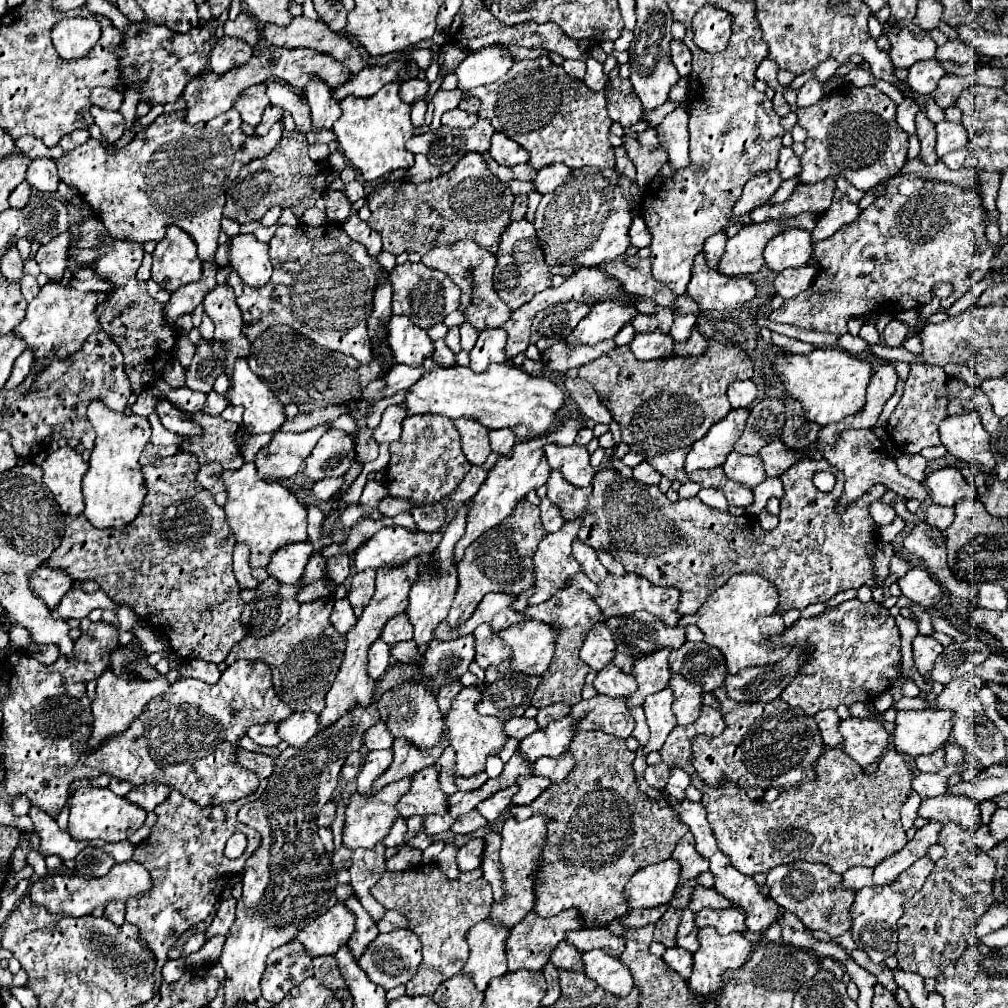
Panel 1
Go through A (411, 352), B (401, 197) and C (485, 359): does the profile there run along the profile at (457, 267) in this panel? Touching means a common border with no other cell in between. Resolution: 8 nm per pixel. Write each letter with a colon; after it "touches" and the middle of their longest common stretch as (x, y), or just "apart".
A: apart
B: touches (450, 245)
C: touches (491, 327)

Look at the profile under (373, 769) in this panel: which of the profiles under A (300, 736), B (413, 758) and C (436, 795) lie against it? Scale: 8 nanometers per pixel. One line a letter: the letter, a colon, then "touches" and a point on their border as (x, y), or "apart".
A: apart
B: touches (386, 770)
C: apart

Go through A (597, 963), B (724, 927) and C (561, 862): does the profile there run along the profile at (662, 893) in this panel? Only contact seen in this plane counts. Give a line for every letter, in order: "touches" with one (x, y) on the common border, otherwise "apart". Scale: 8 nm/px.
A: apart
B: apart
C: touches (633, 875)

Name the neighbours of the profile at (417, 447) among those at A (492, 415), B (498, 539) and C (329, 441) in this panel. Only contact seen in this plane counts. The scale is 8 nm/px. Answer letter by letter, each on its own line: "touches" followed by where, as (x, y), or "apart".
A: touches (433, 413)
B: apart
C: apart

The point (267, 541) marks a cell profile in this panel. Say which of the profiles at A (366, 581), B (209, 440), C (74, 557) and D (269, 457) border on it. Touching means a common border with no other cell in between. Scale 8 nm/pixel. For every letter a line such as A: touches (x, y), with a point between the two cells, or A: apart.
A: apart
B: touches (235, 469)
C: touches (229, 525)
D: touches (263, 477)

